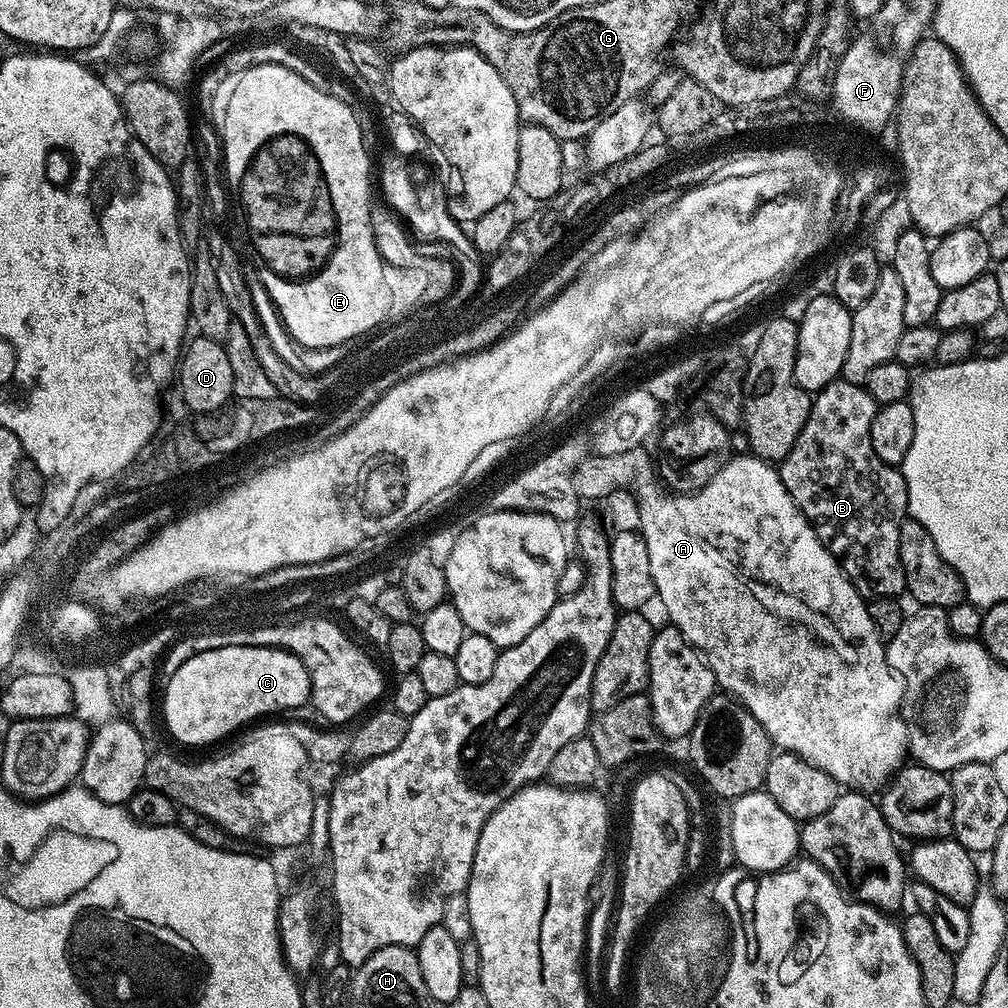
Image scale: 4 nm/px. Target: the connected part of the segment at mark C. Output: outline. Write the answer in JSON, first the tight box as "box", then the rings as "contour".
{"box":[164,645,312,744],"contour":[[[230,645],[195,652],[170,675],[164,688],[164,724],[184,744],[212,744],[259,716],[307,705],[312,694],[306,666],[283,648]]]}

